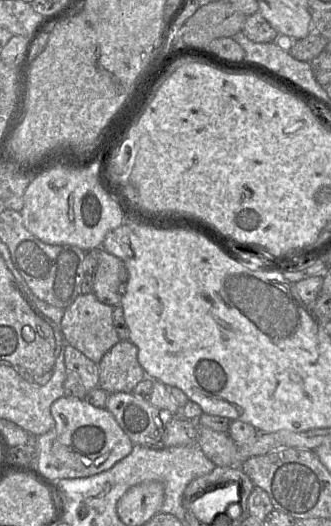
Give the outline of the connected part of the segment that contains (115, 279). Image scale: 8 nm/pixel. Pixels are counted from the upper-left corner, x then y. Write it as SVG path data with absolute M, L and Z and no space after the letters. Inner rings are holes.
M103 248L97 249L98 265L94 275L93 294L101 303L120 306L128 280L125 264Z

